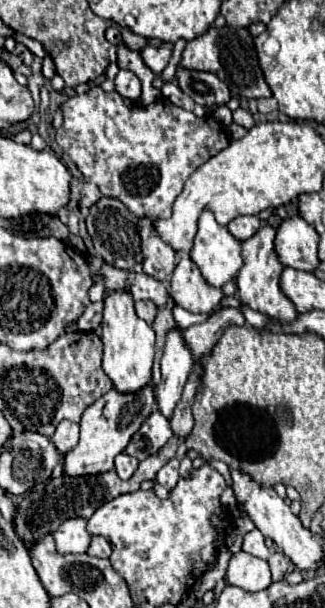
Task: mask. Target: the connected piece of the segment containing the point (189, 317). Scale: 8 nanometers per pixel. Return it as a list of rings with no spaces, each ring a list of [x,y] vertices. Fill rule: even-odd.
[[[173,307],[173,317],[175,317],[175,323],[179,323],[183,329],[191,327],[191,325],[197,325],[197,323],[203,323],[209,315],[193,315],[181,307]]]

